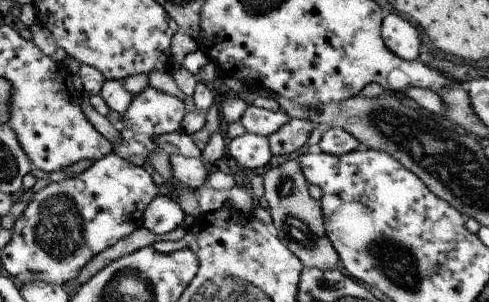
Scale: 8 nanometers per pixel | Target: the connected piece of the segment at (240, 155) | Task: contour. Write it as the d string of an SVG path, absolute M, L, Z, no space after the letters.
M249 132L231 139L228 155L237 161L240 169L254 170L257 173L268 168L273 157L268 137Z

